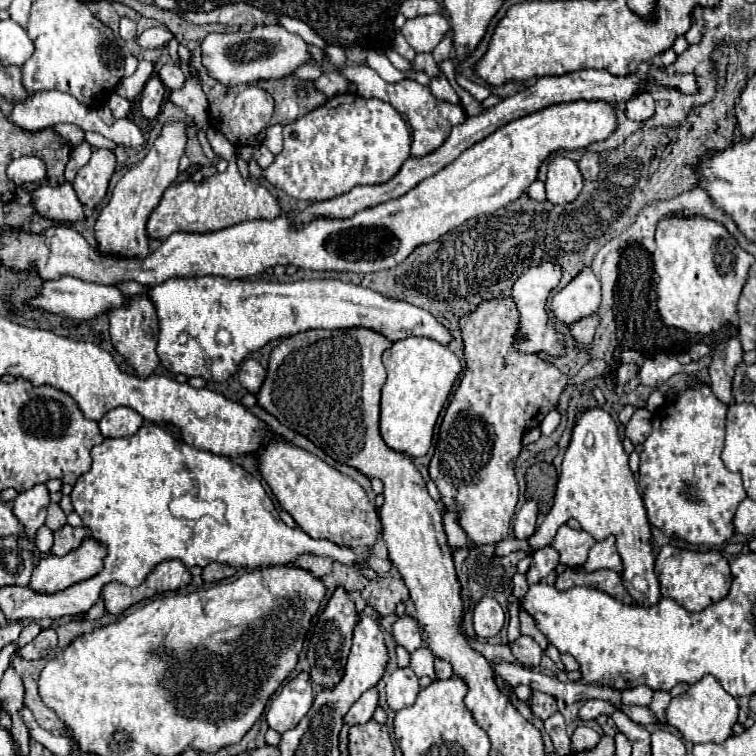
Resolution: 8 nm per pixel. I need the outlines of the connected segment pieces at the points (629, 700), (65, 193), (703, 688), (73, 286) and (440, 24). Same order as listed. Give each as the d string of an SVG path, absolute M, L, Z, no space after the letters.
M636 686L630 690L622 690L622 704L624 706L650 706L654 690L648 686Z
M62 184L58 188L40 186L34 190L34 200L38 214L52 220L66 220L66 222L80 222L84 220L84 206L76 198L72 184Z
M706 674L696 684L688 688L688 692L672 698L666 708L666 722L674 726L684 740L692 744L706 744L706 742L724 742L732 734L732 726L738 718L738 704L736 700L720 686L720 682Z
M60 276L58 280L46 280L42 284L40 294L30 298L28 304L32 308L38 308L38 310L44 310L44 312L50 312L50 314L58 314L58 316L64 316L64 318L92 320L100 314L106 314L108 310L114 310L114 308L120 308L122 304L126 304L126 296L116 286L84 282L84 280L74 278L74 276Z
M440 14L418 16L412 20L406 20L402 28L402 36L416 52L432 52L434 46L444 38L448 28L450 28L448 20Z

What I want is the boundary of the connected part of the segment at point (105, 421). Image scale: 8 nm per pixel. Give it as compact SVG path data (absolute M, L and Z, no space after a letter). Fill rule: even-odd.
M120 406L120 408L110 410L100 420L100 432L110 438L122 438L122 436L136 434L138 428L142 426L142 422L144 422L144 418L136 410Z

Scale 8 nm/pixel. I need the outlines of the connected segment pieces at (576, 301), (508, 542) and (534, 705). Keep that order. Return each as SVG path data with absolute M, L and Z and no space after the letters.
M590 268L582 270L568 286L552 296L550 312L564 324L574 324L586 316L592 316L600 306L600 282Z
M506 538L506 540L496 544L494 556L506 556L506 554L510 554L514 550L526 550L526 542L518 540L518 538Z
M532 692L528 704L530 704L534 716L538 716L538 718L542 718L542 720L546 720L546 718L550 718L552 714L558 712L556 700L554 700L552 696L544 694L544 692Z

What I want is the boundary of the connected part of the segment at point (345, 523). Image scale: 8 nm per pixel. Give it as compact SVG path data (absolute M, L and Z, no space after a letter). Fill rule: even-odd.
M272 440L258 452L260 472L280 506L312 538L330 538L338 546L372 548L380 536L380 518L358 482L338 472L318 456L284 440Z

